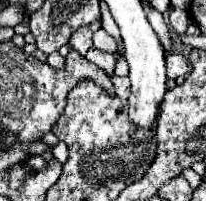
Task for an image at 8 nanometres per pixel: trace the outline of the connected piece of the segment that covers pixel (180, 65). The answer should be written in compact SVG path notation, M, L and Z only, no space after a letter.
M172 52L170 56L166 56L166 70L168 70L168 78L186 76L190 72L190 62L186 60L184 54Z

